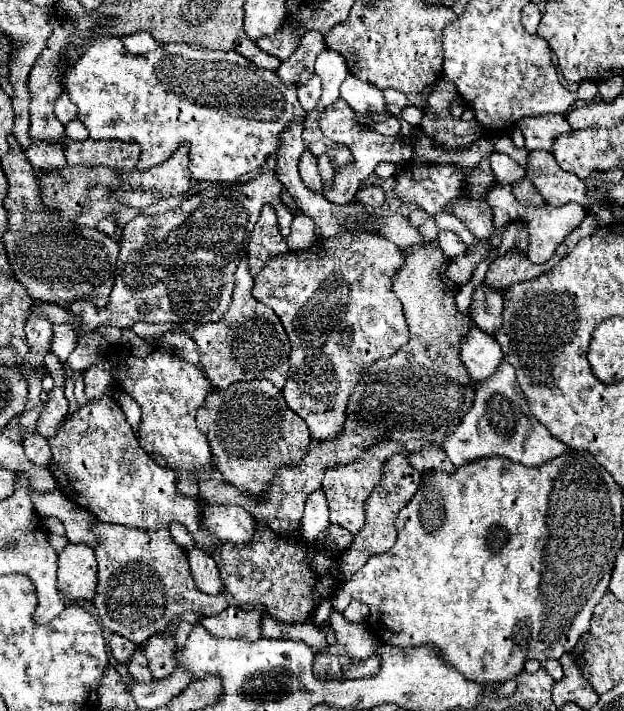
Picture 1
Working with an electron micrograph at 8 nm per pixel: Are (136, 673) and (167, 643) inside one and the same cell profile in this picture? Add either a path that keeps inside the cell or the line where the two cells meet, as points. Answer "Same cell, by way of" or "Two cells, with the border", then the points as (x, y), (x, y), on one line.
Two cells, with the border (138, 649), (141, 649), (141, 652), (143, 652), (145, 658), (148, 660), (148, 667), (151, 671), (151, 674), (153, 675), (154, 680)

